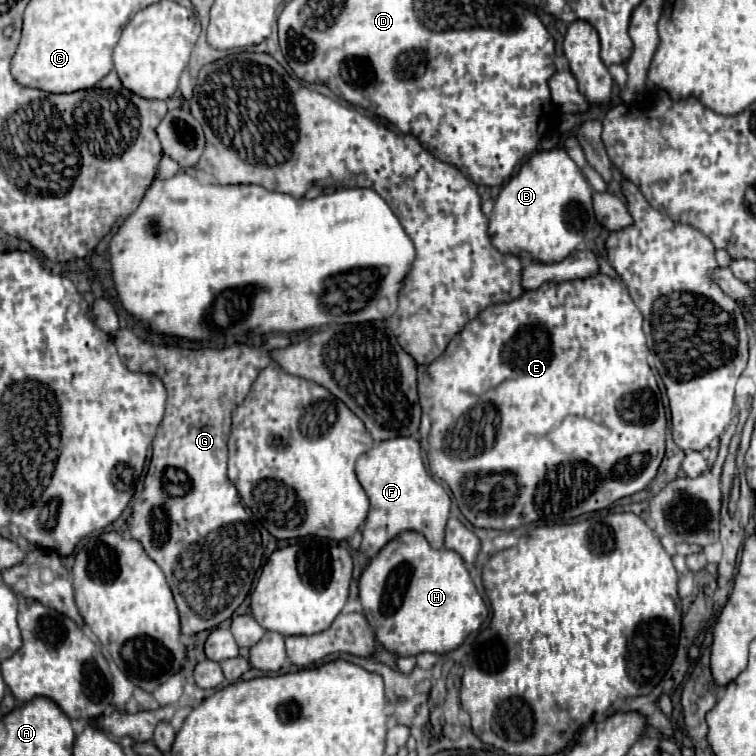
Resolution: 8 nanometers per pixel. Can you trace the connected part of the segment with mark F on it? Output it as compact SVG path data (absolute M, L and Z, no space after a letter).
M400 436L380 442L356 460L356 476L370 500L370 510L362 532L364 540L360 546L360 552L366 554L366 558L374 556L382 546L386 546L404 530L420 532L426 536L432 548L442 548L444 528L450 512L450 496L426 472L420 444L414 438Z

